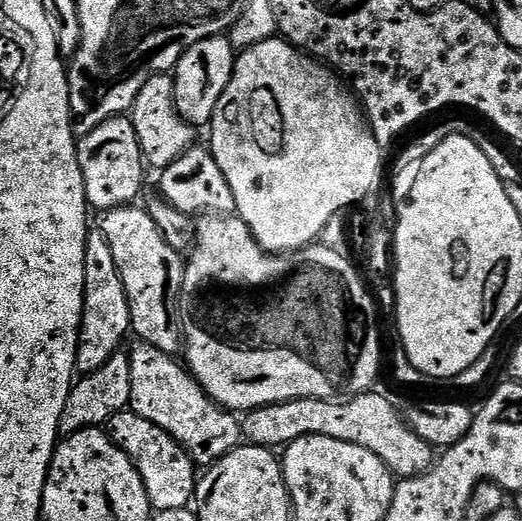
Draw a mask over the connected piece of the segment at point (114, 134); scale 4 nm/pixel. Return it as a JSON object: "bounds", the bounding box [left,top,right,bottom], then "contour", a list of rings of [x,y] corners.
{"bounds":[76,115,147,212],"contour":[[[113,115],[108,121],[96,125],[96,129],[85,132],[77,140],[76,146],[80,173],[84,177],[86,201],[93,210],[95,207],[95,212],[110,211],[113,207],[124,207],[137,200],[134,198],[142,191],[147,168],[130,118],[126,115]]]}

